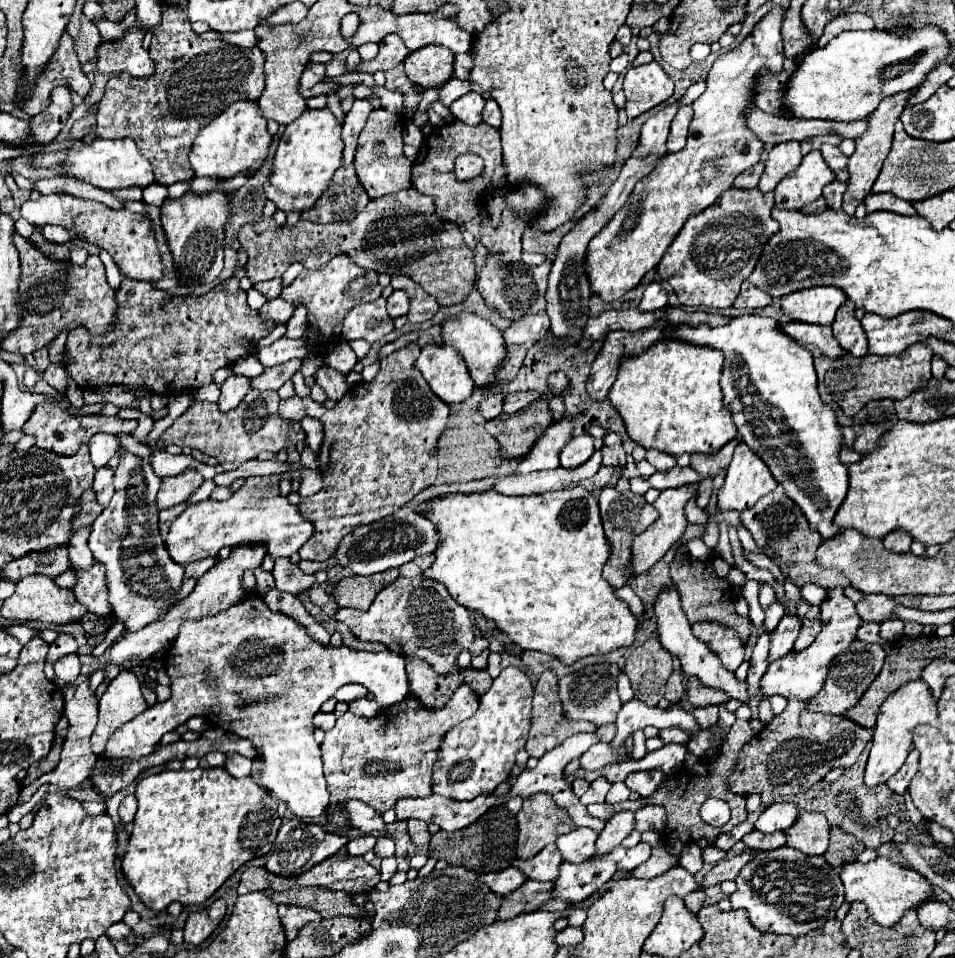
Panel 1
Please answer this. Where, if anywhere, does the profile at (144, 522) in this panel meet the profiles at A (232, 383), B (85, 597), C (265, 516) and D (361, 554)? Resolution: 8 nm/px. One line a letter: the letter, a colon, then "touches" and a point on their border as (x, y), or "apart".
A: apart
B: touches (106, 585)
C: touches (171, 557)
D: apart

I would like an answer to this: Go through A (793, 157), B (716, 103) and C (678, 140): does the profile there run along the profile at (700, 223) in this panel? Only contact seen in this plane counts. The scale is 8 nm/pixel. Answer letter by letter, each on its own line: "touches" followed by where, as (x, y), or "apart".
A: touches (763, 192)
B: touches (686, 220)
C: apart

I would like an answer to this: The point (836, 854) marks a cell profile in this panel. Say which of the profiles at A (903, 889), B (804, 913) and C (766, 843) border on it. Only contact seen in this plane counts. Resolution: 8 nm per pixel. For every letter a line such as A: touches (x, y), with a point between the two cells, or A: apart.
A: touches (847, 861)
B: touches (829, 863)
C: apart

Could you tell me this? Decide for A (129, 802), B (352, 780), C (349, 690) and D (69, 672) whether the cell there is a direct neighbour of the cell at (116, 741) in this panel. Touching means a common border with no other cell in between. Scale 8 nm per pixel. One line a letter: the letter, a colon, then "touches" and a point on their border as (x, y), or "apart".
A: apart
B: touches (325, 778)
C: touches (354, 683)
D: apart

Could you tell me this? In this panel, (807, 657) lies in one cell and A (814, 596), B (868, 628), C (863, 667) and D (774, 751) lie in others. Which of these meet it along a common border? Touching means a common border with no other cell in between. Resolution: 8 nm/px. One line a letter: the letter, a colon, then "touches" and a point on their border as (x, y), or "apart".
A: touches (825, 599)
B: touches (858, 629)
C: touches (829, 667)
D: touches (797, 697)

